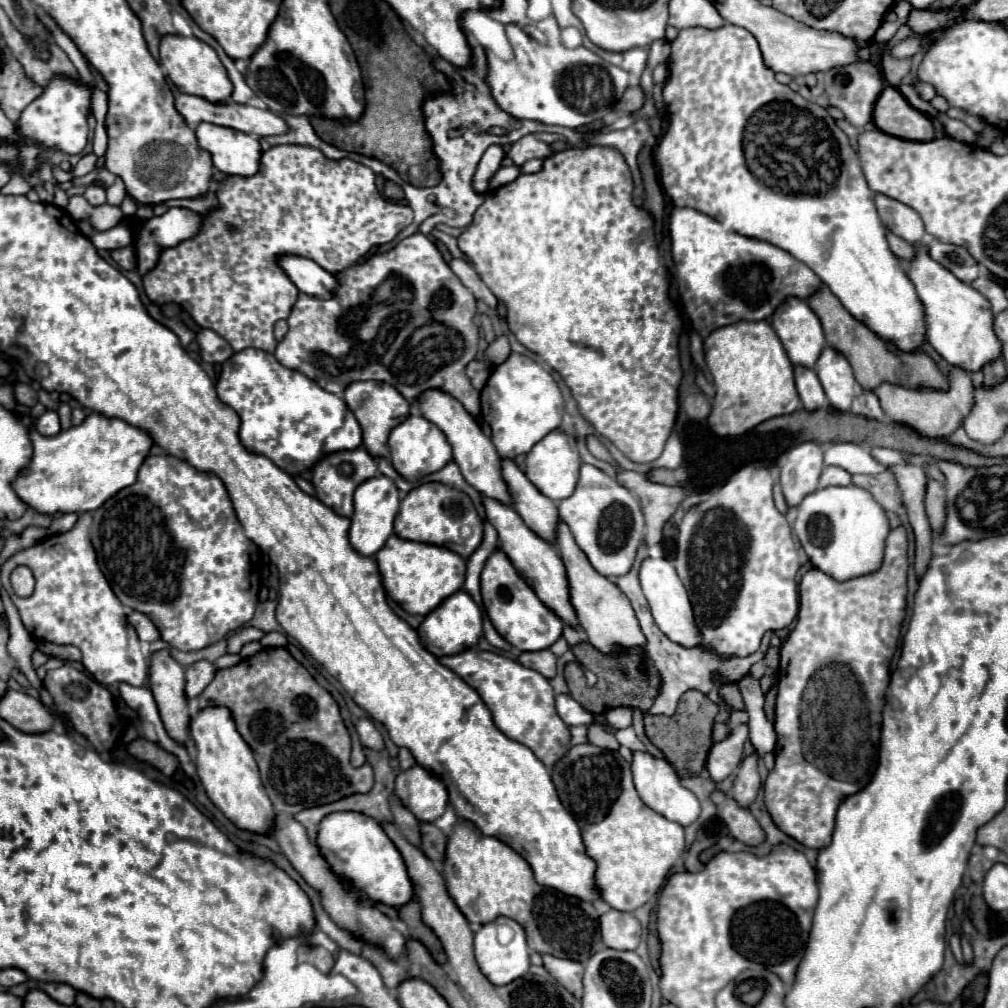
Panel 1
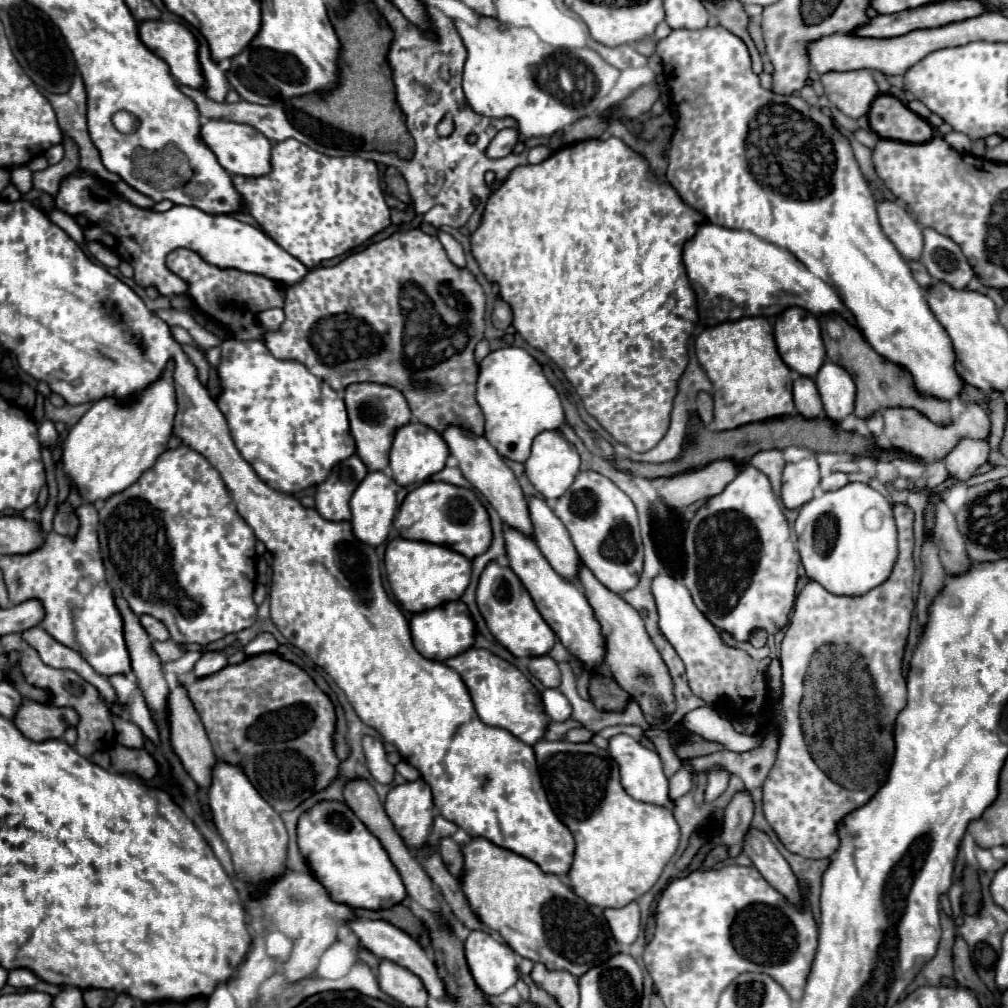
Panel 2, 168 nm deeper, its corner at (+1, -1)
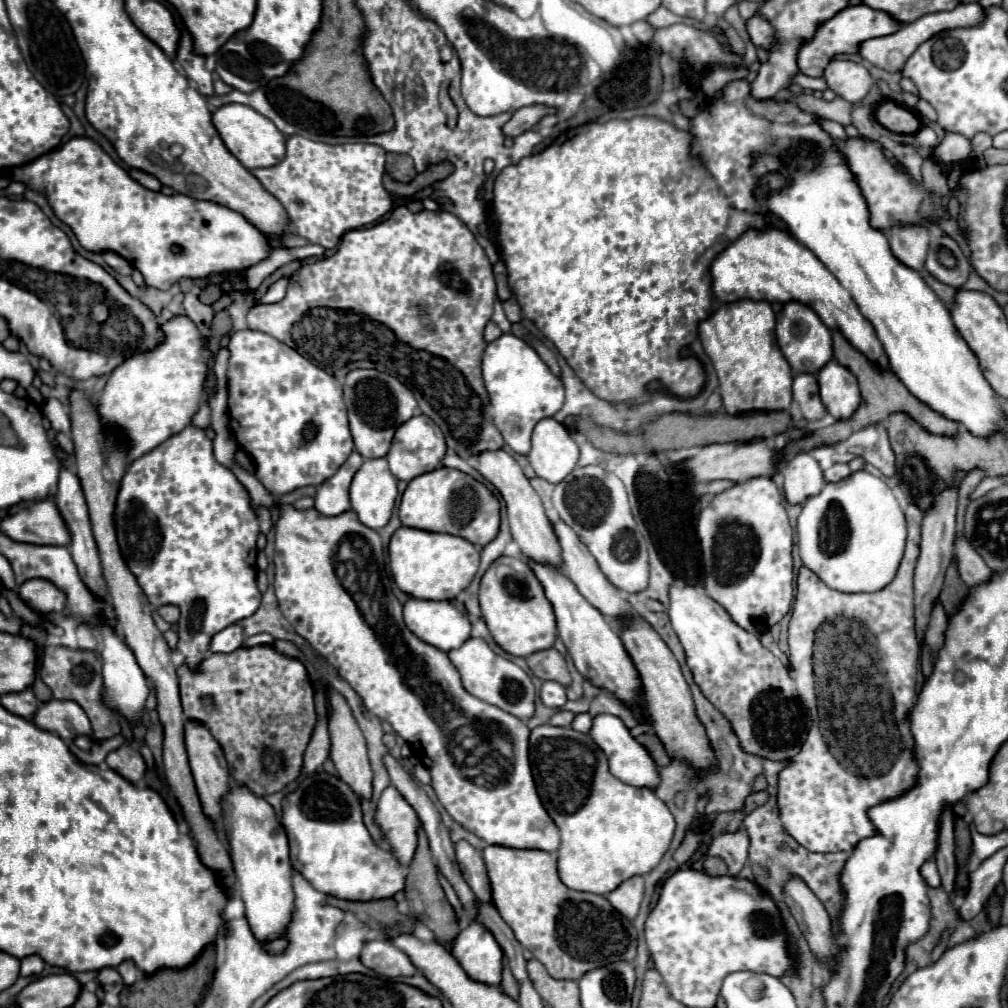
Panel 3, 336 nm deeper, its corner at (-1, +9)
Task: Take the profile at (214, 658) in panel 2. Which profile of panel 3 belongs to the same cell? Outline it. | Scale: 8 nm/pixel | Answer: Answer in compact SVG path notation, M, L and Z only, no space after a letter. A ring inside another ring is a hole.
M232 624L228 628L224 628L222 632L218 632L212 638L210 650L212 652L234 652L236 648L240 648L244 642L244 630L238 624Z

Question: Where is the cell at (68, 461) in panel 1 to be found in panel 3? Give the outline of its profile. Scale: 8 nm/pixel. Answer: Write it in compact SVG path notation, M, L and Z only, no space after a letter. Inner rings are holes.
M174 316L160 324L162 342L148 350L126 358L116 366L106 382L102 396L96 400L98 414L106 424L118 424L126 430L132 444L130 460L154 450L158 444L190 426L198 412L208 376L208 360L212 356L206 336L188 316Z

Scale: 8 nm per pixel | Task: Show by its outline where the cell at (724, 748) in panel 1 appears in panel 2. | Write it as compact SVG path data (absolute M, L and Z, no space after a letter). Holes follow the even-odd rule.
M722 766L710 768L710 772L708 772L708 786L706 786L706 796L704 796L704 800L706 800L706 802L716 800L716 798L728 788L728 778L730 778L730 772L724 770Z

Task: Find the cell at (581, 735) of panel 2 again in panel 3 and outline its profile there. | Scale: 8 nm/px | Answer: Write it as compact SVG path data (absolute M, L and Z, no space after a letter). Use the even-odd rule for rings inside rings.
M560 710L560 712L556 712L556 714L548 720L548 724L550 724L550 726L570 726L572 718L574 718L572 712L564 712L564 710Z

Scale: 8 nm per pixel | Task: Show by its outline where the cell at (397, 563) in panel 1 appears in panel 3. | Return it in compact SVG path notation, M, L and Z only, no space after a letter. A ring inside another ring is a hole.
M398 528L388 546L390 568L396 586L408 596L422 600L452 600L470 586L478 572L480 548L452 534L426 532L416 528Z

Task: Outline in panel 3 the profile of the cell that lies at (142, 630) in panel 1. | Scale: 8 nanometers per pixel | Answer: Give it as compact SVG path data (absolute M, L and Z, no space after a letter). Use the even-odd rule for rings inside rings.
M162 606L162 608L158 608L158 612L170 624L176 624L178 618L180 618L180 608L178 606Z

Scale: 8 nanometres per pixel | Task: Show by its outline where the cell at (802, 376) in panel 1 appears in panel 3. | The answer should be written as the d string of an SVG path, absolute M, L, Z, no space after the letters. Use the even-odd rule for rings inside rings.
M798 374L794 378L794 400L798 402L806 422L816 422L826 416L814 374Z

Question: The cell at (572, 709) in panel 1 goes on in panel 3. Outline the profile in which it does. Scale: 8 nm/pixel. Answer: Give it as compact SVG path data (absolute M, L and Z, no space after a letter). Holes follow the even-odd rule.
M544 682L540 690L540 700L548 708L562 708L566 704L566 690L558 682Z

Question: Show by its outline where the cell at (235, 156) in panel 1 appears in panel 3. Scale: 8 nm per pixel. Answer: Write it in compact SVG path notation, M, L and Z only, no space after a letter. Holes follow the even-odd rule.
M226 104L214 112L214 126L222 136L226 148L242 162L244 168L266 168L276 166L286 156L286 136L262 114L244 104Z

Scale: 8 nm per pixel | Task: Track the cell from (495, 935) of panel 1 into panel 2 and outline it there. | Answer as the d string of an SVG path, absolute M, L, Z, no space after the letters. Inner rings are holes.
M472 930L472 934L464 942L464 950L466 950L466 960L470 966L470 972L478 984L478 988L482 988L482 992L486 992L486 996L502 994L520 980L520 970L518 970L514 950L500 938L494 938L494 934L490 930Z

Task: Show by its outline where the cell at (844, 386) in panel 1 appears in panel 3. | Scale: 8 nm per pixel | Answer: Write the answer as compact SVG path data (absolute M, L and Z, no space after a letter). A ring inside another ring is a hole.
M834 360L818 372L820 398L834 420L848 420L860 406L860 390L854 374Z

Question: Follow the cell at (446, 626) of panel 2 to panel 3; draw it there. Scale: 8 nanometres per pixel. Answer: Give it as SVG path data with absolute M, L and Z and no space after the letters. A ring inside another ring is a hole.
M408 598L404 604L406 626L424 642L448 652L470 638L470 620L452 602Z

